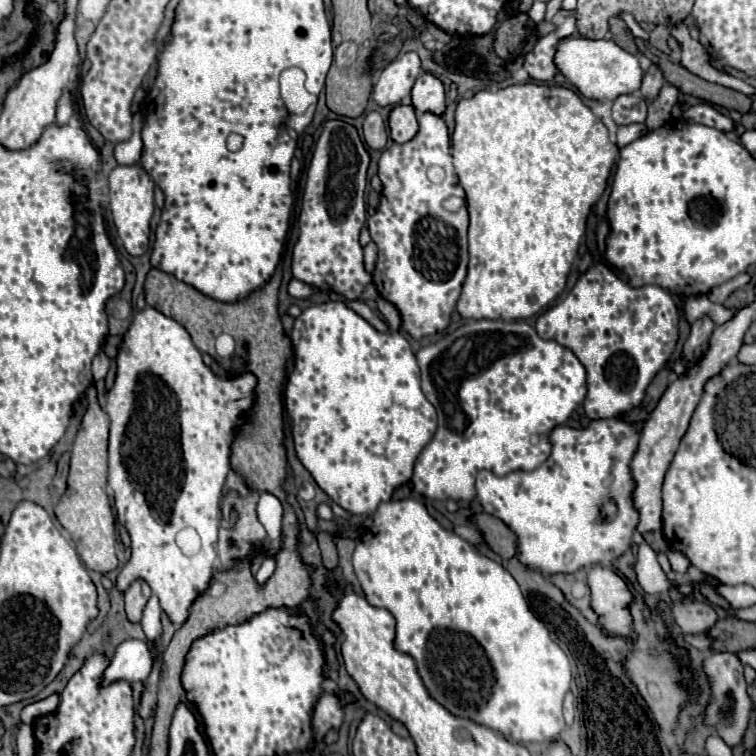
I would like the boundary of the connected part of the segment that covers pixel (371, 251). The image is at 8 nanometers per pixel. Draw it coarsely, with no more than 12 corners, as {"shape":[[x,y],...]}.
{"shape":[[371,241],[363,248],[364,266],[370,274],[378,257],[376,244]]}

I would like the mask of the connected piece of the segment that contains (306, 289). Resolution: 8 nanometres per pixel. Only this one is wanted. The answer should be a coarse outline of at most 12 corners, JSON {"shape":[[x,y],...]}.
{"shape":[[291,280],[287,292],[293,298],[307,298],[313,288],[301,280]]}

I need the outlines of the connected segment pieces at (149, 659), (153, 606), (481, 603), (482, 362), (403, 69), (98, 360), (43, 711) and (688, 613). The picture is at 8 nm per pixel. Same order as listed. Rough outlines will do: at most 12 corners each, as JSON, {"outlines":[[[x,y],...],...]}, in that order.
{"outlines":[[[143,640],[117,646],[105,682],[145,682],[155,654]],[[155,594],[143,610],[141,626],[149,640],[161,634],[161,608]],[[417,498],[355,548],[451,714],[555,740],[571,664],[515,582]],[[527,322],[421,348],[439,414],[413,490],[473,500],[535,470],[583,404],[583,364]],[[415,52],[387,64],[373,88],[379,106],[409,96],[421,62]],[[99,352],[93,360],[93,378],[103,380],[109,358]],[[59,696],[29,704],[20,714],[22,723],[54,712]],[[673,602],[671,616],[683,634],[701,634],[717,620],[709,604]]]}

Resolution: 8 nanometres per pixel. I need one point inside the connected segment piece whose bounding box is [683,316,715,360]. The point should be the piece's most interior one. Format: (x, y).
(701, 332)

